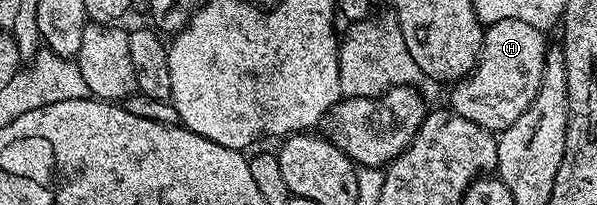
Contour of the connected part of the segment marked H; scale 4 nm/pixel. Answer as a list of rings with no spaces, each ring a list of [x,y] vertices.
[[[504,19],[488,26],[473,72],[452,86],[453,94],[448,102],[452,112],[463,119],[471,119],[471,123],[479,123],[479,127],[494,131],[515,123],[515,119],[531,107],[541,86],[547,48],[545,38],[544,32],[521,19]]]

